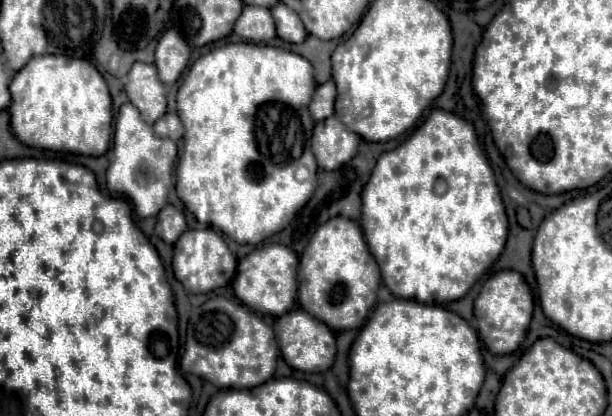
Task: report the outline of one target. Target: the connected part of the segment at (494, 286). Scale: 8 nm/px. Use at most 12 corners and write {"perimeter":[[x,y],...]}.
{"perimeter":[[498,271],[474,301],[492,353],[524,341],[534,301],[518,271]]}

